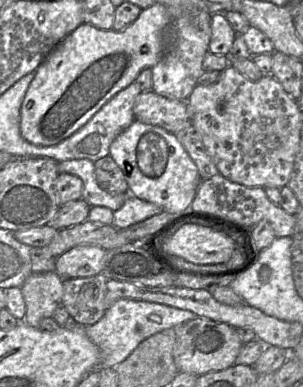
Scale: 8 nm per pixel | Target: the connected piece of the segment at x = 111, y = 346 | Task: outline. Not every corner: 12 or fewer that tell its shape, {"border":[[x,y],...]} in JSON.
{"border":[[117,300],[85,326],[114,367],[145,339],[197,316],[188,310]]}

